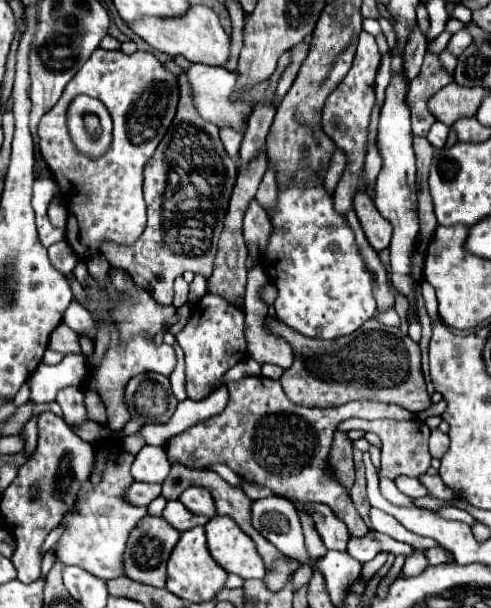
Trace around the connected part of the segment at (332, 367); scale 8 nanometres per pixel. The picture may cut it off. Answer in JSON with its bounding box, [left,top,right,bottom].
[268,318,432,412]

